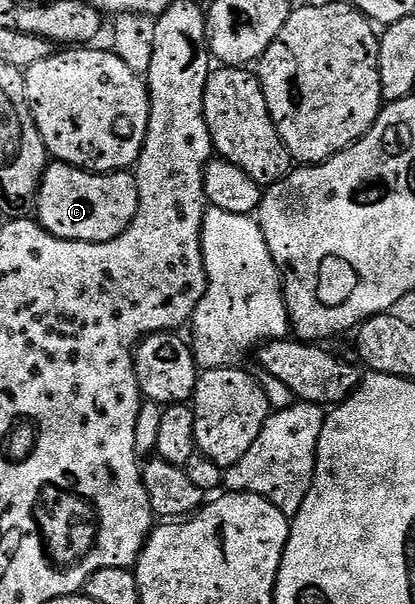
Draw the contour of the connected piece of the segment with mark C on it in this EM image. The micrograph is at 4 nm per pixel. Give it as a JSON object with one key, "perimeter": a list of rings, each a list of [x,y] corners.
{"perimeter":[[[53,163],[41,177],[35,202],[35,220],[53,237],[94,245],[123,235],[135,219],[138,207],[137,178],[132,172],[90,173],[88,169]]]}

